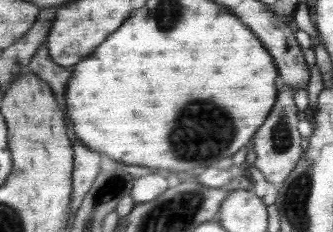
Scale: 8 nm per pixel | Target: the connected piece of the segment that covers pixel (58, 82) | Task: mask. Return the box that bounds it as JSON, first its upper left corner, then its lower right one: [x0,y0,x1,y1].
[25,41,72,99]

